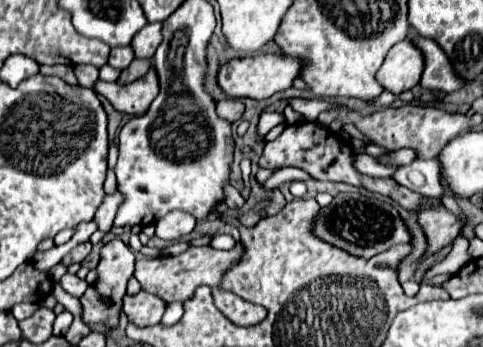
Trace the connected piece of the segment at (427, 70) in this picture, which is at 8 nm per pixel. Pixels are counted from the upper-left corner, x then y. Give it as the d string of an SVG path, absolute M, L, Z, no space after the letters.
M418 34L408 36L412 44L422 52L424 56L424 74L420 80L420 86L426 90L442 90L442 92L454 92L464 86L462 78L454 76L454 70L450 66L450 60L442 52L442 48L428 38L422 38Z

